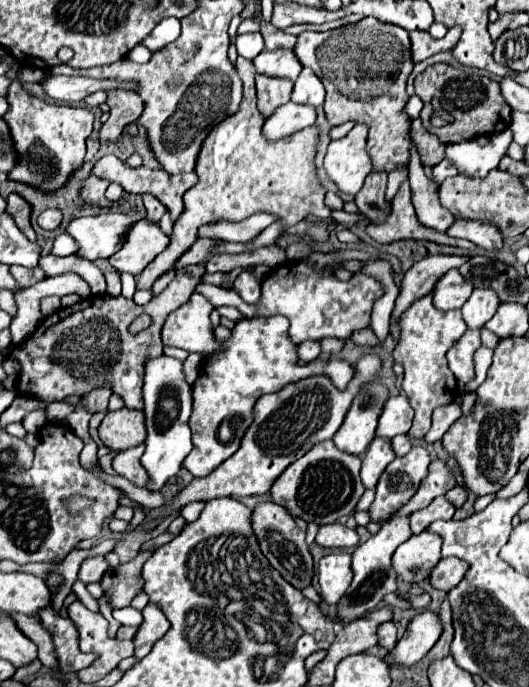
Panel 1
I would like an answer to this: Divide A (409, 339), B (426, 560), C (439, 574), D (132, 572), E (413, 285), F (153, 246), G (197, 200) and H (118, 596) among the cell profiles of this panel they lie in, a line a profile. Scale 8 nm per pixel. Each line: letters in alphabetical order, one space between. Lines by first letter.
A
B
C
D H
E
F
G

